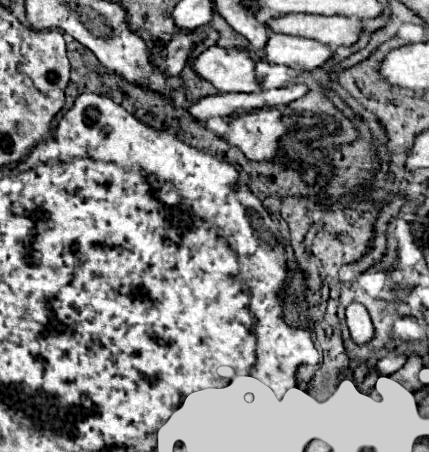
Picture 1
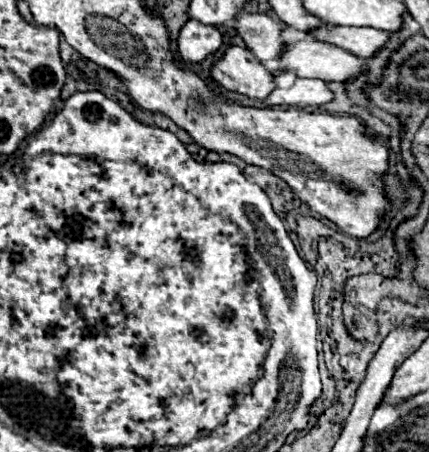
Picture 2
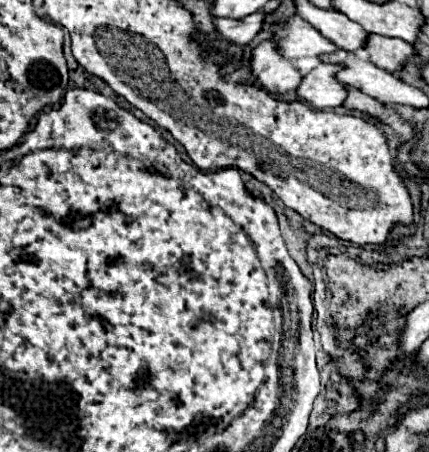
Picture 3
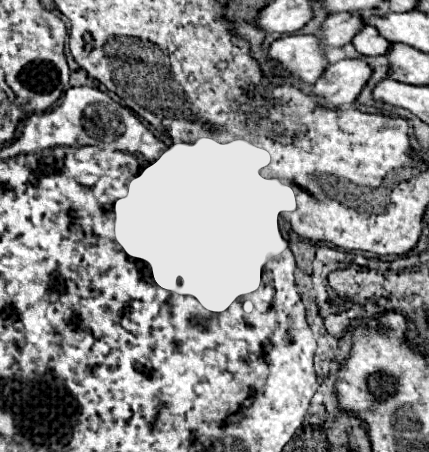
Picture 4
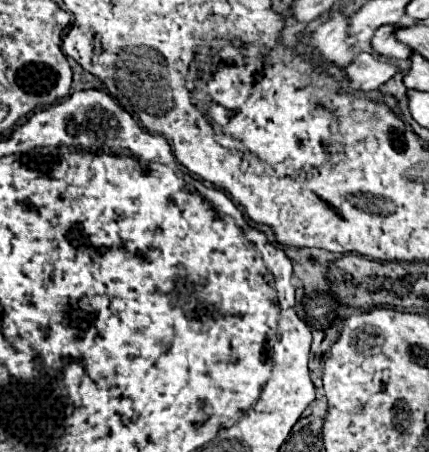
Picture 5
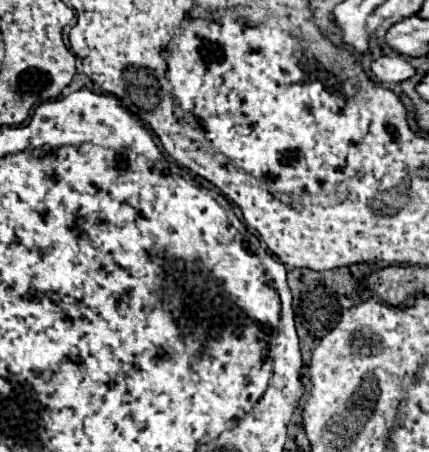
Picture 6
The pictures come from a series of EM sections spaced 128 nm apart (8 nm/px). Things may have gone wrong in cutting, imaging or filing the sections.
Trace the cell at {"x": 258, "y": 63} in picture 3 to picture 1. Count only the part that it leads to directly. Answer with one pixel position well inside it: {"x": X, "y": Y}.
{"x": 228, "y": 70}

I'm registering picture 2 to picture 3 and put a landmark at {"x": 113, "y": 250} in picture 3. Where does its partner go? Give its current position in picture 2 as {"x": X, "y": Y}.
{"x": 111, "y": 249}

